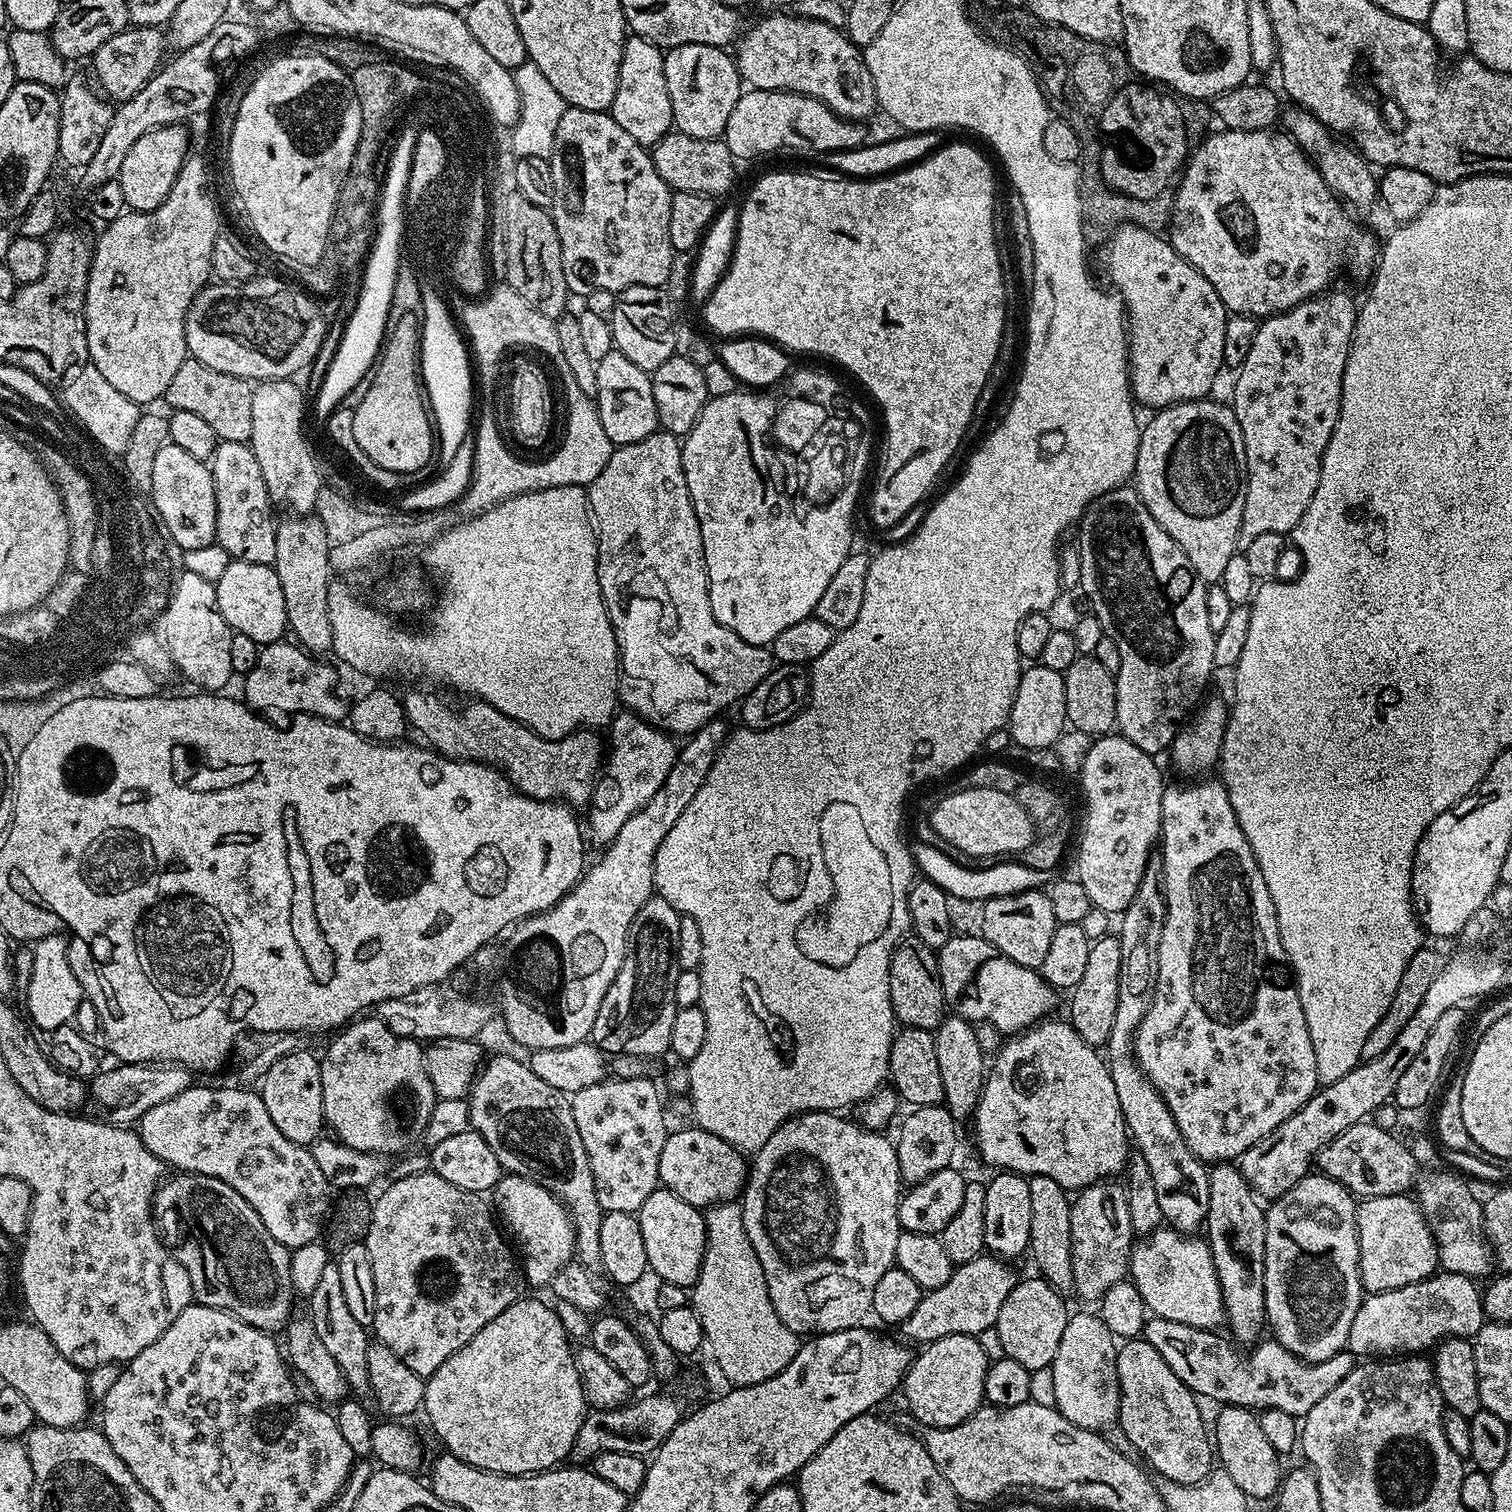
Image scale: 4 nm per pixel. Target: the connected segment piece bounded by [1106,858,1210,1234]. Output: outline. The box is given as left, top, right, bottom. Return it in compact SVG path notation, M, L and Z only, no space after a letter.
M1153 858L1144 871L1138 894L1122 914L1121 920L1124 921L1118 929L1122 946L1122 978L1118 990L1118 1014L1114 1014L1114 1030L1110 1030L1106 1045L1106 1063L1112 1074L1124 1123L1128 1125L1131 1143L1139 1155L1146 1158L1146 1166L1150 1166L1150 1178L1154 1178L1154 1191L1158 1194L1158 1206L1162 1206L1164 1220L1177 1232L1196 1234L1199 1233L1199 1228L1201 1231L1205 1227L1208 1218L1209 1169L1205 1161L1199 1160L1190 1150L1190 1146L1186 1146L1186 1138L1182 1138L1182 1130L1178 1130L1174 1114L1170 1114L1156 1087L1140 1071L1134 1055L1136 1027L1142 1022L1146 1010L1152 1004L1152 994L1156 991L1158 946L1167 913L1162 864L1159 859Z

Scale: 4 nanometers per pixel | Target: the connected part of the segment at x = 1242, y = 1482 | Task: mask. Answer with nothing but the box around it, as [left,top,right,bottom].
[1214,1406,1282,1502]

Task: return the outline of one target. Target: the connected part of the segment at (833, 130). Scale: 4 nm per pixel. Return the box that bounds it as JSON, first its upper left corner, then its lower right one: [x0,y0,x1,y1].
[722,90,866,161]

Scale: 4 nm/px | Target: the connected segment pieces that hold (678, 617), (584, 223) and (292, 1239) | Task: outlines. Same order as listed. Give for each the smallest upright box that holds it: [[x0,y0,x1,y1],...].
[[586,430,774,737],[547,106,673,297],[138,1086,330,1250]]

